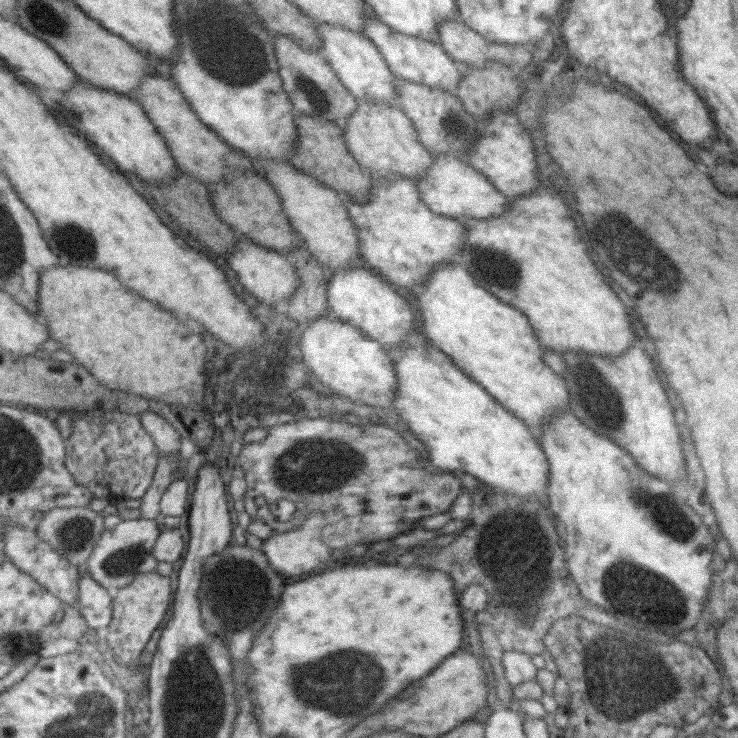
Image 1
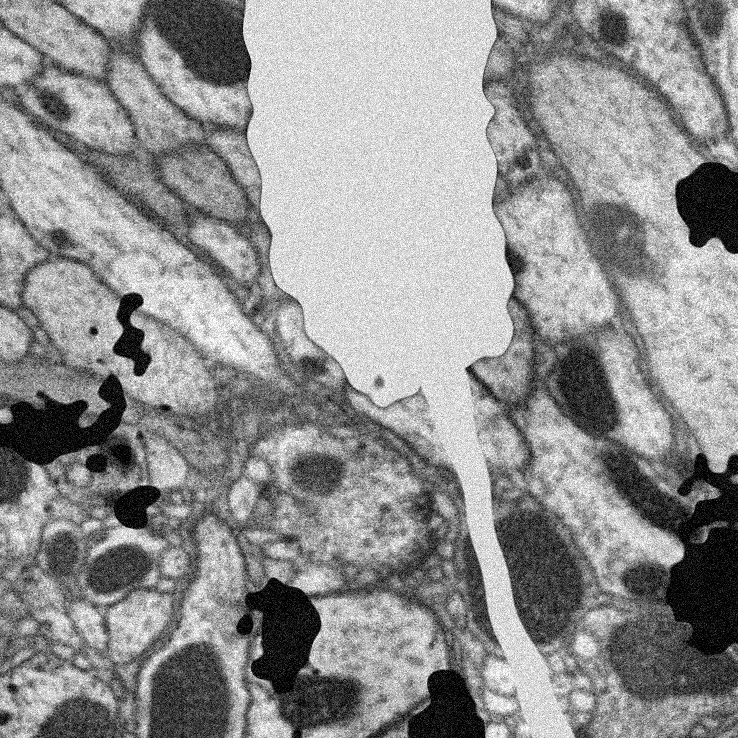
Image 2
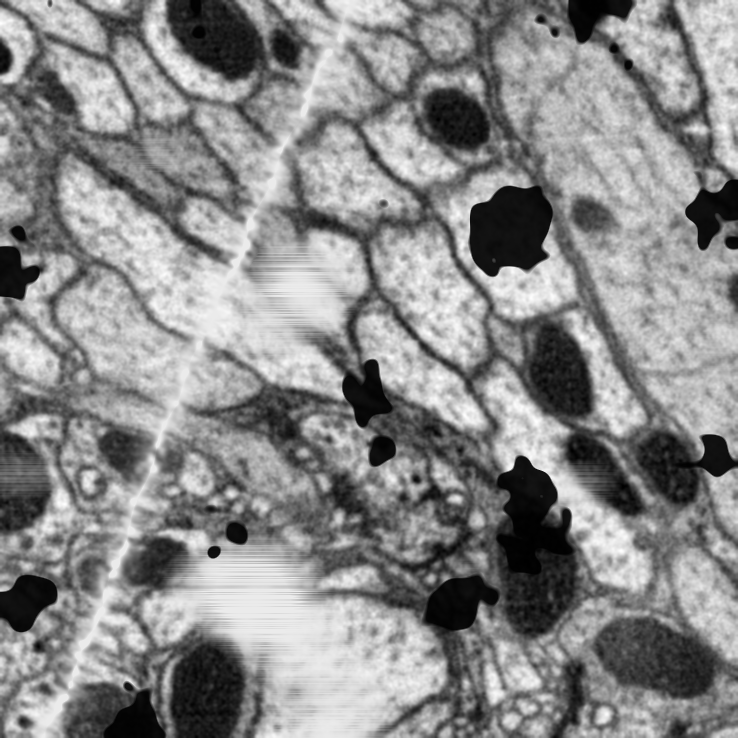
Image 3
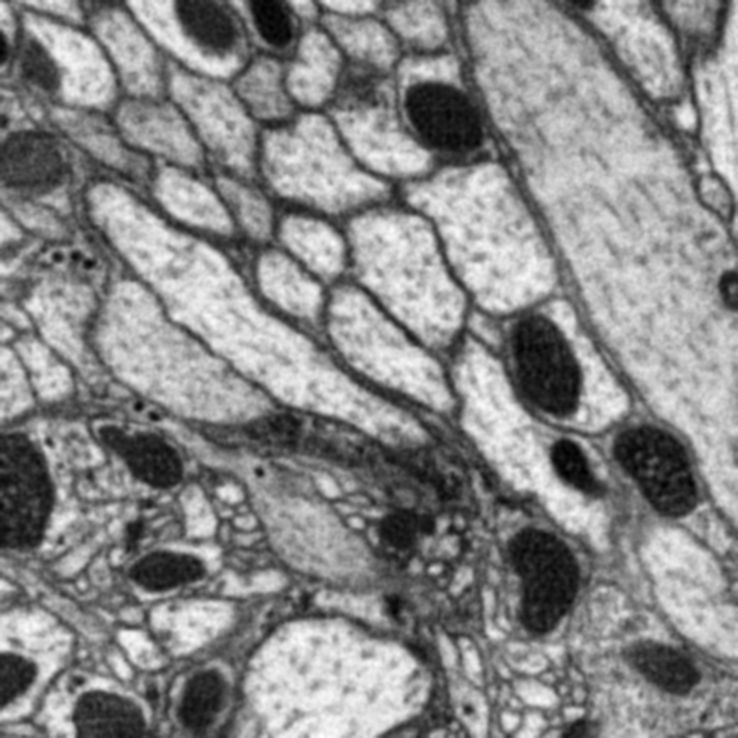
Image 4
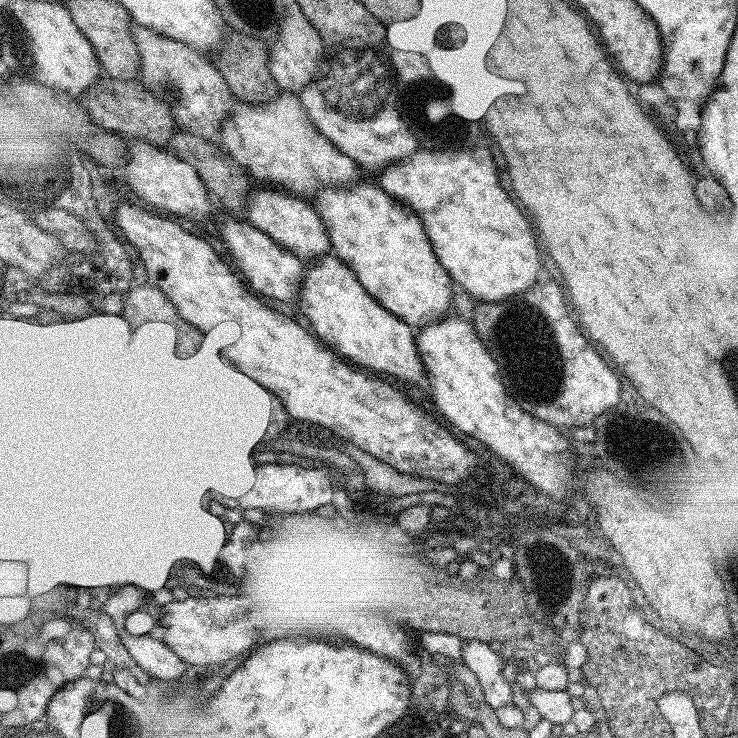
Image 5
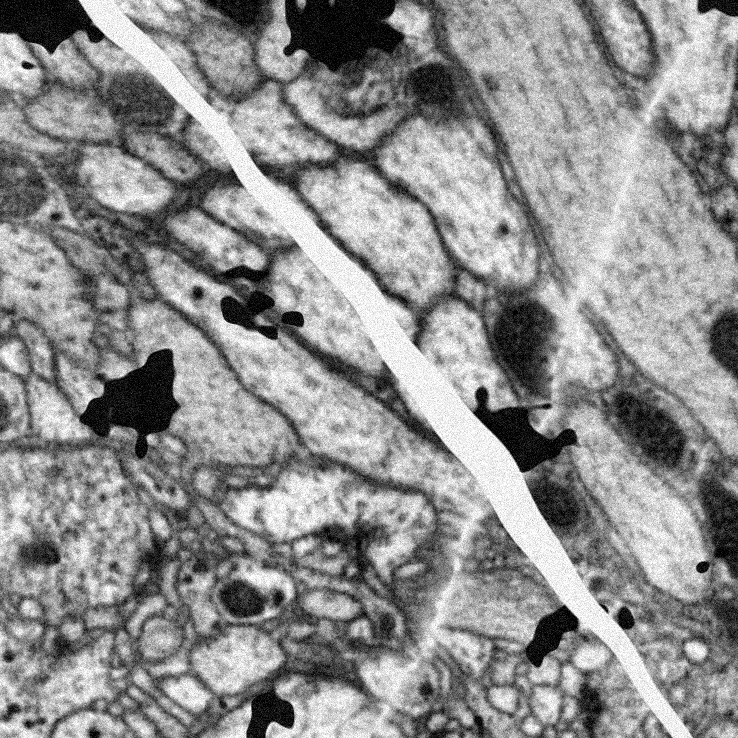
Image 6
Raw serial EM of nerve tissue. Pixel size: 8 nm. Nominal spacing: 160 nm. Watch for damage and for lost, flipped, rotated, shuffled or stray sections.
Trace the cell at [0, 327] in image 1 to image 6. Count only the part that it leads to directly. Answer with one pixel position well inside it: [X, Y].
[54, 417]

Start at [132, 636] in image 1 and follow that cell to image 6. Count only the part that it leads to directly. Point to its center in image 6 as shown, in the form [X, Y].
[244, 655]

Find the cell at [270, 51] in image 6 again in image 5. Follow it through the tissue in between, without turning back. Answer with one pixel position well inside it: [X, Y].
[296, 58]

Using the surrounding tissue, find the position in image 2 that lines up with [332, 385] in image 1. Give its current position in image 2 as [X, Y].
[320, 391]

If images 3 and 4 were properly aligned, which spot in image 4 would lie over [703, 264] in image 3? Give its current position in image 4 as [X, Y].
[700, 270]

